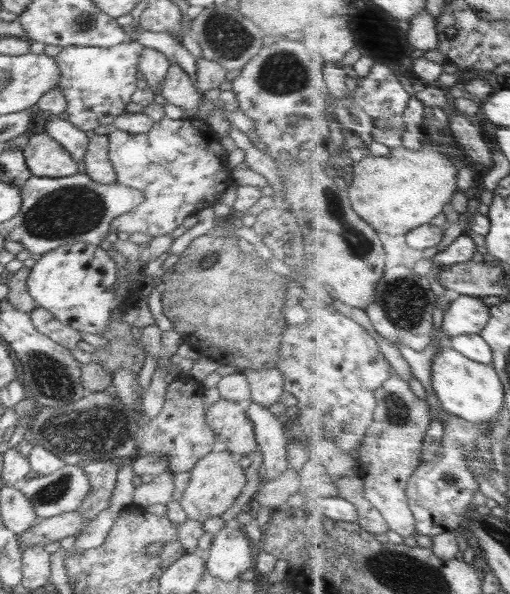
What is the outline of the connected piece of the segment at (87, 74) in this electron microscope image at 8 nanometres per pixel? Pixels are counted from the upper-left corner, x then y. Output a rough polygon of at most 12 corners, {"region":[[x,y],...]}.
{"region":[[68,46],[55,56],[81,131],[112,124],[131,102],[143,50]]}

